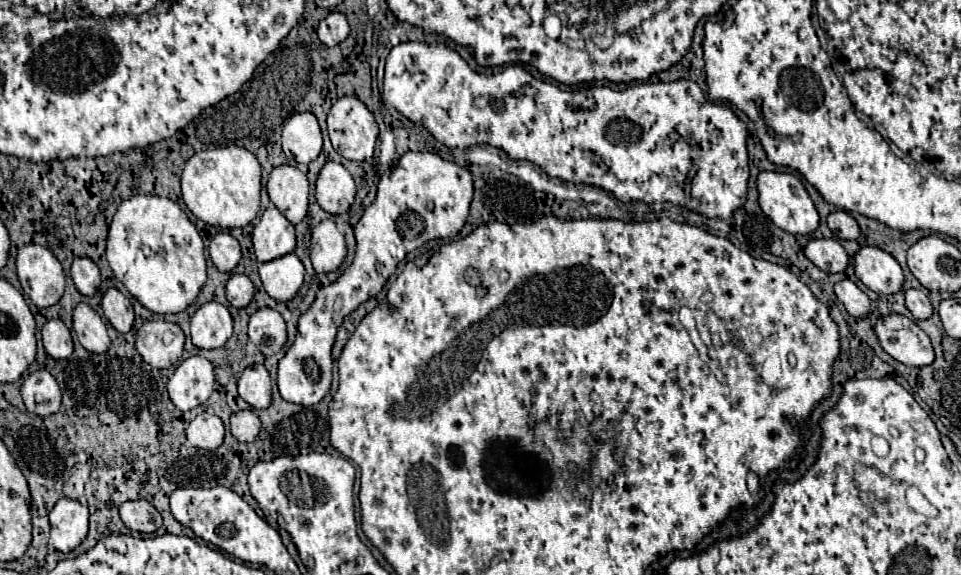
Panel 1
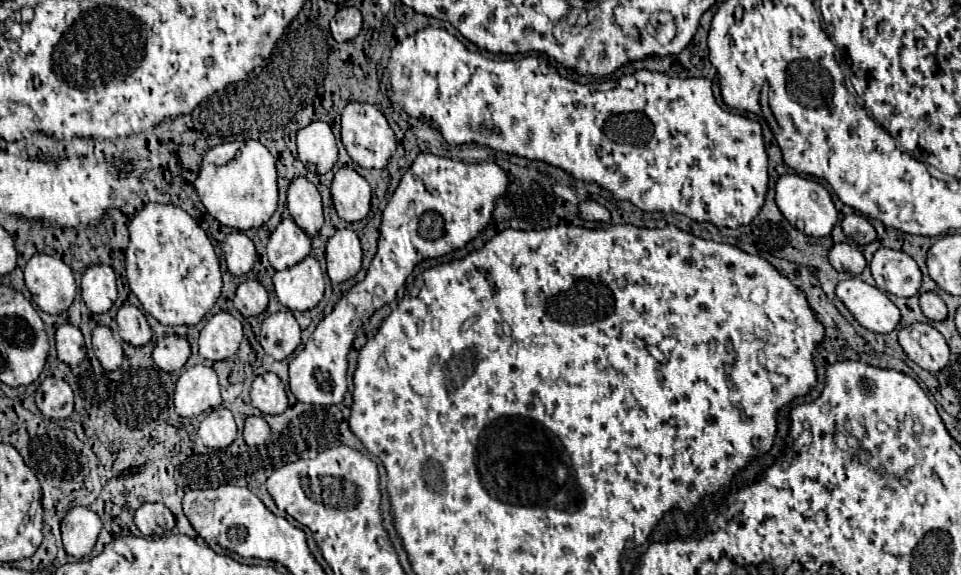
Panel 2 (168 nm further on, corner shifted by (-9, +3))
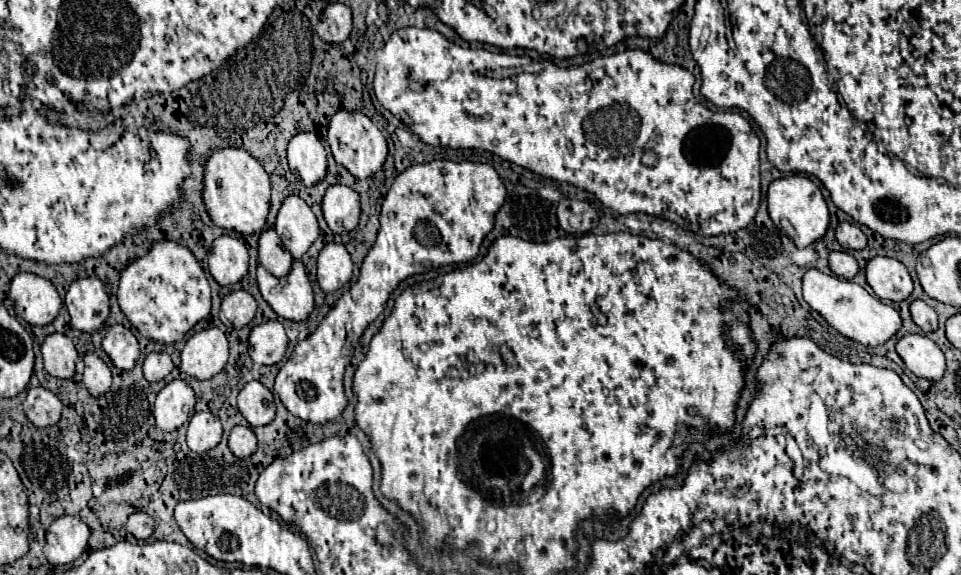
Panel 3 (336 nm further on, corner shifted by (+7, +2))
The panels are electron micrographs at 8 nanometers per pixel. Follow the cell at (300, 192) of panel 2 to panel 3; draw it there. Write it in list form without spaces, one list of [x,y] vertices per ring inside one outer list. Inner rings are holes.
[[[290,196],[284,200],[274,230],[280,236],[282,246],[296,260],[300,260],[306,254],[306,250],[314,244],[314,240],[320,236],[320,228],[314,212],[298,196]]]

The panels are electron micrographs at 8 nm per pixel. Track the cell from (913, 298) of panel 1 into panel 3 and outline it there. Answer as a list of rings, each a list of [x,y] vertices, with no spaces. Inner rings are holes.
[[[914,300],[914,302],[910,304],[910,312],[912,312],[912,320],[914,320],[924,332],[934,332],[934,330],[938,328],[936,310],[930,308],[926,302]]]

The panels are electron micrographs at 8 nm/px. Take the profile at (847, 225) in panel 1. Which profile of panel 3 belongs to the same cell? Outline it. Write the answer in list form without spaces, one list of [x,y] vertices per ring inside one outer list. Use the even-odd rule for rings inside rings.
[[[840,224],[836,228],[836,240],[844,250],[862,250],[866,248],[866,236],[858,224]]]

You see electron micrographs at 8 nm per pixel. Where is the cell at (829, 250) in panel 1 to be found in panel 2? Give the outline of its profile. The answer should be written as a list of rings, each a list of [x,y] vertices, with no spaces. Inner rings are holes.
[[[850,243],[832,245],[832,249],[828,251],[828,261],[836,271],[844,271],[844,273],[852,273],[852,275],[860,275],[866,267],[864,255]]]

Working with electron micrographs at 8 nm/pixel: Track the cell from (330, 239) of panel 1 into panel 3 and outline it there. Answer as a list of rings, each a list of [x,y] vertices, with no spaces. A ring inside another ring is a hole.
[[[328,242],[318,256],[318,284],[324,292],[334,292],[350,282],[352,278],[352,258],[344,244]]]

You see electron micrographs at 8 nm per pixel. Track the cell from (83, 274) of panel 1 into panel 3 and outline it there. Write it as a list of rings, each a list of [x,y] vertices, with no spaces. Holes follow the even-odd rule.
[[[98,278],[74,280],[66,292],[64,304],[70,312],[72,326],[86,334],[100,332],[110,314],[108,294]]]

